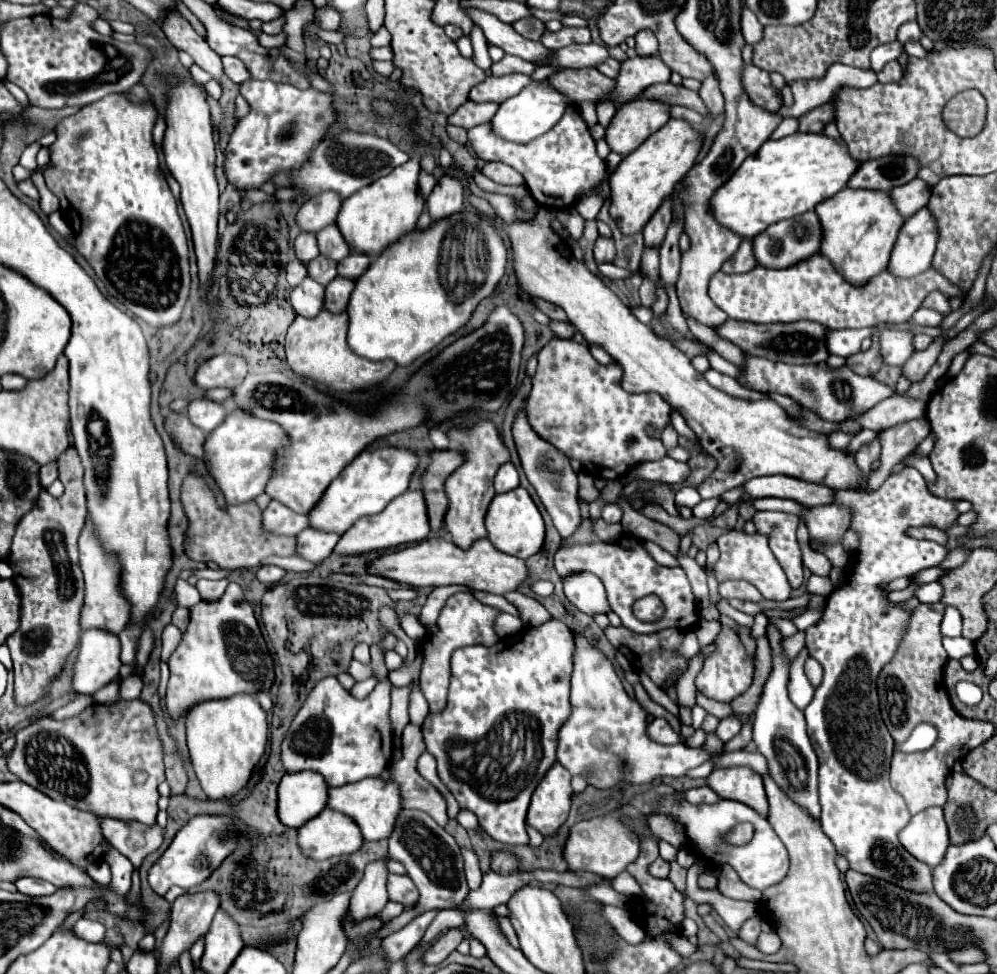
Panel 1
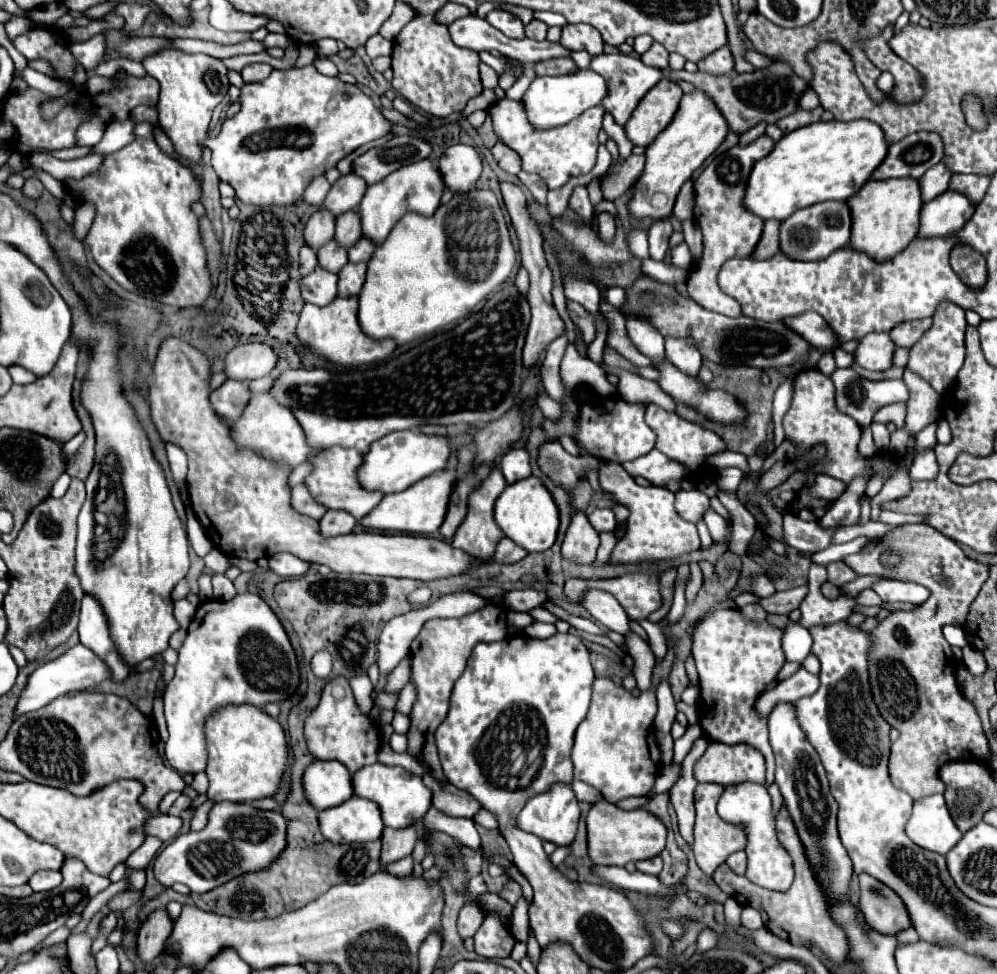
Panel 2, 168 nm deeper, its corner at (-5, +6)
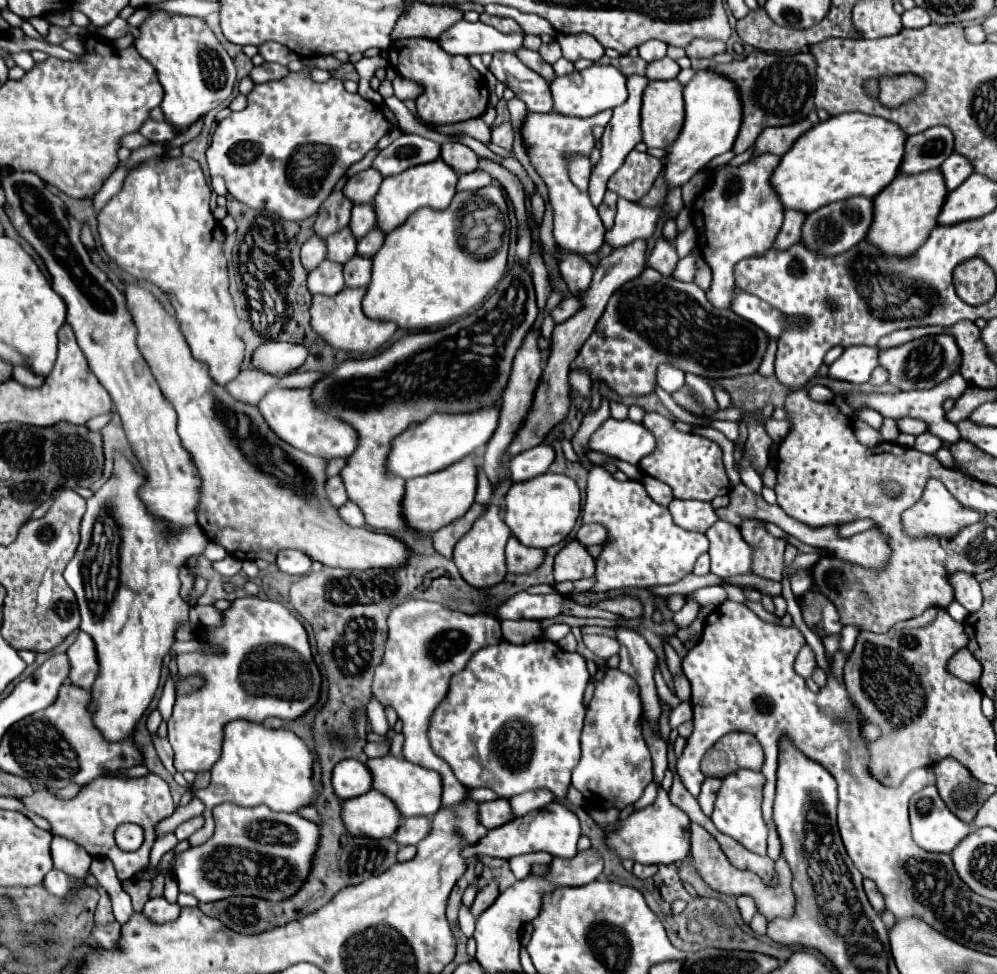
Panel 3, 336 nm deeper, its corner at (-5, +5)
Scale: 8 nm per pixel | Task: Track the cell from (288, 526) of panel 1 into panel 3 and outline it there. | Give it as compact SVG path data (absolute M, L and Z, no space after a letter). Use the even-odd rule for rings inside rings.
M333 476L333 478L327 480L327 494L329 494L333 506L343 506L349 500L341 476Z

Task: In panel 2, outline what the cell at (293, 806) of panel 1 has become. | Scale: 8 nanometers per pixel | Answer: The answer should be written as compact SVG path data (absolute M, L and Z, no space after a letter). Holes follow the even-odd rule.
M313 761L301 781L307 803L319 811L337 807L353 795L351 775L339 761Z

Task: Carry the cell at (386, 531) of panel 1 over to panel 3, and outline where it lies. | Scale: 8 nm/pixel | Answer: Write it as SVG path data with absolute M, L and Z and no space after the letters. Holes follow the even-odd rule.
M469 454L467 458L447 466L447 470L407 480L407 494L403 498L403 512L407 514L407 522L411 522L411 526L415 526L417 530L437 532L443 526L459 520L475 502L477 470L479 460L473 454Z

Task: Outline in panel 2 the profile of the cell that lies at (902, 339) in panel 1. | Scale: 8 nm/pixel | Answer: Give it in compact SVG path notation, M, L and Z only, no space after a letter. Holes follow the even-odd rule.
M885 331L869 333L861 339L855 351L855 361L865 369L885 371L893 365L893 353L895 353L895 341L891 339L889 333Z

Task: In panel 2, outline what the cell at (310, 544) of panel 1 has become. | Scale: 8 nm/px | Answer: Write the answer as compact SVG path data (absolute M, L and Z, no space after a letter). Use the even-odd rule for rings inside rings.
M329 509L323 519L319 521L319 533L325 537L325 539L331 539L331 537L339 537L339 535L347 535L355 529L357 525L357 519L351 517L347 511L333 511Z

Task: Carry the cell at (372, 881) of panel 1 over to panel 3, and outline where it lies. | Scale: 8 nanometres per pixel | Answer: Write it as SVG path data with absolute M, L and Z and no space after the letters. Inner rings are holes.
M415 816L415 818L403 818L395 840L399 844L413 844L417 846L431 830L431 820L425 816Z

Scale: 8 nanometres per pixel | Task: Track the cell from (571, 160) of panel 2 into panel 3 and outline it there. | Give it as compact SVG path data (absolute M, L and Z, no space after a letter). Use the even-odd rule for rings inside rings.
M603 110L603 114L595 114L591 118L567 118L563 114L527 114L525 124L523 124L523 142L527 146L529 158L543 178L547 190L549 190L549 200L555 210L555 244L563 250L569 252L579 252L579 254L593 254L601 248L603 236L605 236L605 226L597 214L597 208L591 204L589 196L567 178L567 158L565 154L591 154L593 150L593 126L607 126L611 120L611 110Z

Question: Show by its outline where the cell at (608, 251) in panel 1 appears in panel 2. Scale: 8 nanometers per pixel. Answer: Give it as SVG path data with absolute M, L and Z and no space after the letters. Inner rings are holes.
M599 213L597 215L597 221L599 221L599 237L607 243L611 239L615 239L615 221L613 221L613 215L609 213Z

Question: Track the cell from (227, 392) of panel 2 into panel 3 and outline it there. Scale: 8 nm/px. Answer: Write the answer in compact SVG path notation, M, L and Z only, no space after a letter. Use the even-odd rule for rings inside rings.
M245 368L225 388L229 390L231 396L239 398L241 402L257 404L275 386L277 386L277 376L263 372L263 370L257 370L257 368L249 368L249 370Z

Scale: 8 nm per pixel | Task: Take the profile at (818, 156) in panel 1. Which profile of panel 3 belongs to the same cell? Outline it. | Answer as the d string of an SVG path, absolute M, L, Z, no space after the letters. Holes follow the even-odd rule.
M845 112L819 122L805 132L793 148L781 158L773 174L773 186L789 210L803 210L807 214L819 210L827 202L837 202L853 196L875 198L899 174L905 154L907 134L881 116L863 112Z

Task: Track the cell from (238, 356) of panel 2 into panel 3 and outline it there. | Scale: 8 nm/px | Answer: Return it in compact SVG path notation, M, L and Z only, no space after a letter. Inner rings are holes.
M265 342L255 350L253 366L269 374L295 372L307 358L307 348L293 342Z

